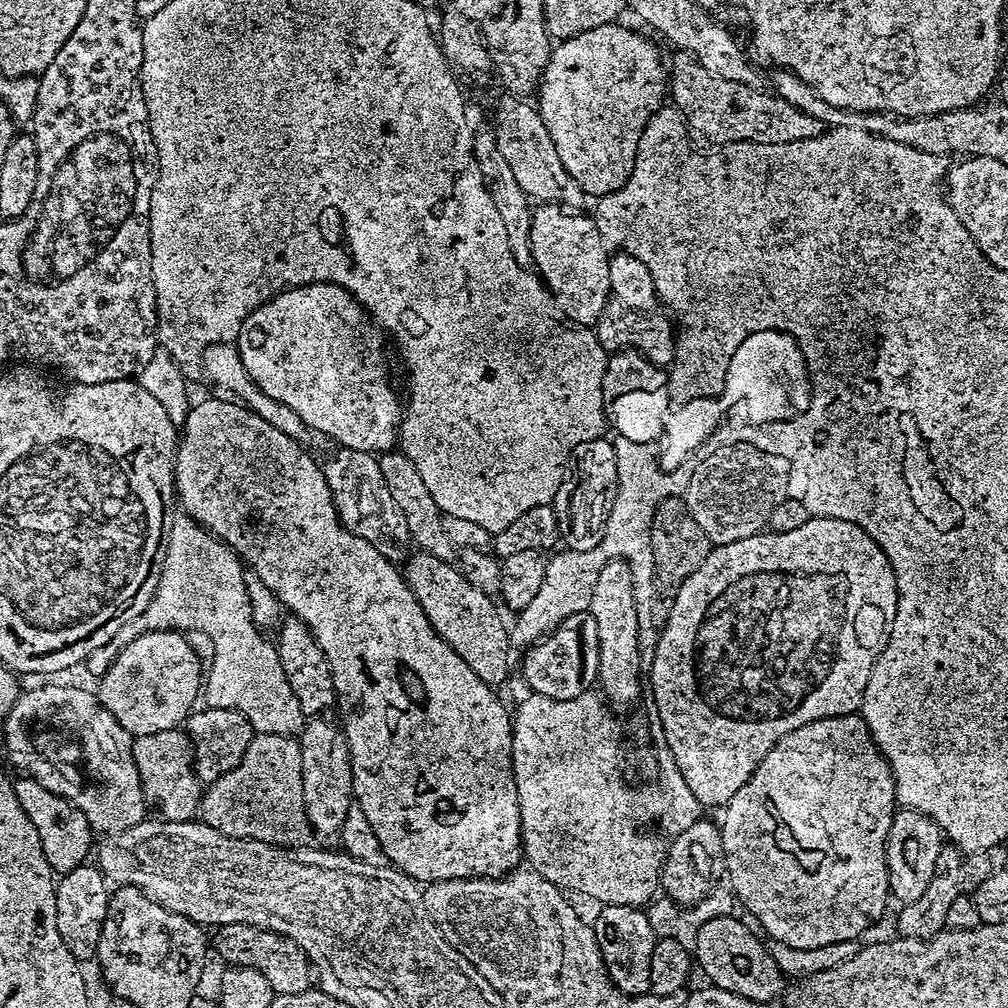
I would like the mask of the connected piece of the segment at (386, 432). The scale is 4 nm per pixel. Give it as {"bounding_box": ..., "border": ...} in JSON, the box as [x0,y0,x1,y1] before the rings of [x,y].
{"bounding_box":[234,284,402,454],"border":[[[303,284],[300,288],[286,288],[277,293],[273,300],[257,303],[234,337],[234,348],[257,389],[297,412],[310,427],[317,428],[328,436],[324,438],[341,448],[373,454],[393,451],[398,444],[402,400],[396,397],[388,381],[381,333],[372,332],[373,325],[360,303],[337,284]]]}

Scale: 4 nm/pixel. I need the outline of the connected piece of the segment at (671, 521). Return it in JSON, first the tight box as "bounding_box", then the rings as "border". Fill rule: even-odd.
{"bounding_box":[648,495,714,593],"border":[[[665,495],[657,503],[654,518],[648,527],[652,547],[652,569],[654,570],[655,590],[657,593],[675,593],[684,579],[702,564],[714,547],[712,541],[702,534],[702,528],[688,512],[688,506],[679,496]]]}

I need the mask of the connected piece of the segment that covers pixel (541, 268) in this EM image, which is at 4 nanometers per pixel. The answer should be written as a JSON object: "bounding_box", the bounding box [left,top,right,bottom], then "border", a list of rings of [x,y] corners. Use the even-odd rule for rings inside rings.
{"bounding_box":[527,202,612,326],"border":[[[555,202],[540,204],[531,209],[532,225],[528,231],[527,255],[532,255],[531,267],[535,269],[541,280],[544,281],[553,298],[556,307],[560,309],[561,317],[576,326],[595,325],[603,307],[610,299],[612,287],[610,286],[610,259],[609,249],[600,237],[600,231],[595,219],[591,215],[575,216],[572,210]]]}

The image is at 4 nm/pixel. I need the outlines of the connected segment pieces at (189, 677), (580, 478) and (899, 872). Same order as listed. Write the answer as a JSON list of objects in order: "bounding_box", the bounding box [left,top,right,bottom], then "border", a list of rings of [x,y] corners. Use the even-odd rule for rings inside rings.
[{"bounding_box":[100,629,203,736],"border":[[[176,629],[137,633],[132,639],[121,647],[100,678],[101,703],[130,734],[145,736],[179,727],[199,699],[203,663],[200,664],[187,635]]]},{"bounding_box":[554,438,616,552],"border":[[[601,438],[582,442],[573,450],[571,459],[571,463],[565,467],[562,487],[554,507],[556,518],[560,521],[563,543],[568,543],[565,545],[573,552],[585,552],[599,542],[604,534],[604,524],[608,521],[610,493],[616,486],[616,455],[612,440]]]},{"bounding_box":[884,808,941,905],"border":[[[900,808],[897,811],[896,815],[892,817],[888,840],[884,844],[884,861],[888,867],[888,890],[893,901],[900,900],[901,905],[909,904],[926,891],[926,886],[930,886],[930,878],[936,876],[938,865],[941,863],[941,847],[941,830],[931,818],[909,808]]]}]

